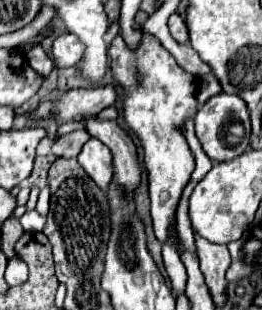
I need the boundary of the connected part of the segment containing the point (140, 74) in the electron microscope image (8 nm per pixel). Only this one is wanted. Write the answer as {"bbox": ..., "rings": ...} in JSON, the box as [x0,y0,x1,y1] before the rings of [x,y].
{"bbox":[109,33,199,241],"rings":[[[121,33],[115,35],[109,45],[109,65],[115,83],[121,87],[125,123],[137,135],[145,153],[143,163],[149,181],[153,229],[157,239],[165,241],[183,187],[189,183],[195,169],[195,157],[189,149],[183,127],[185,119],[195,117],[197,113],[199,81],[195,75],[183,71],[173,55],[151,33],[143,33],[141,45],[137,45],[137,49],[129,49]]]}

